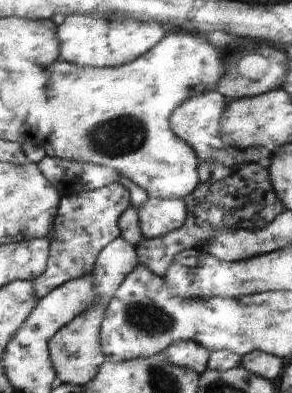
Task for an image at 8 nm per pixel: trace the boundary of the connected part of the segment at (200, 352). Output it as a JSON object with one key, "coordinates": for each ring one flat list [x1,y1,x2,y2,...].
{"coordinates":[[178,341,167,349,171,361,183,365,187,369,193,369,195,373,203,375,210,368,212,351,195,341]]}

